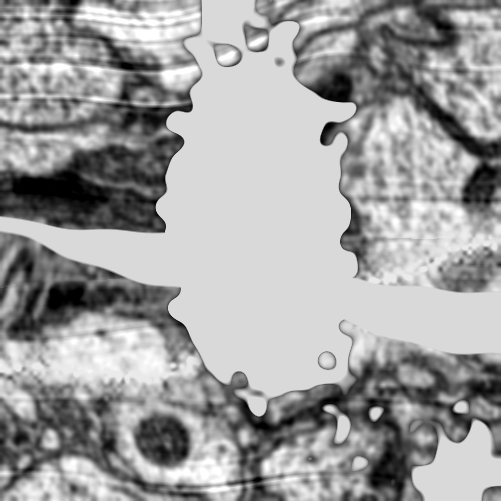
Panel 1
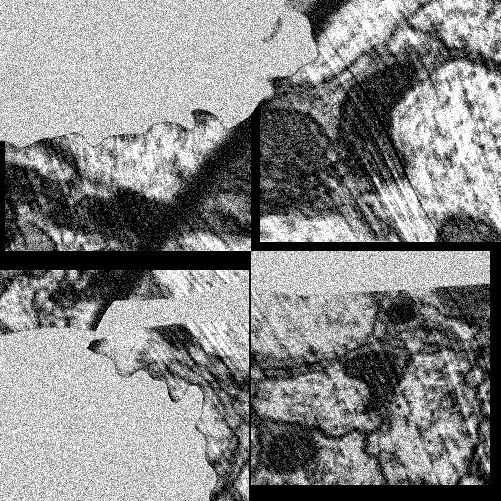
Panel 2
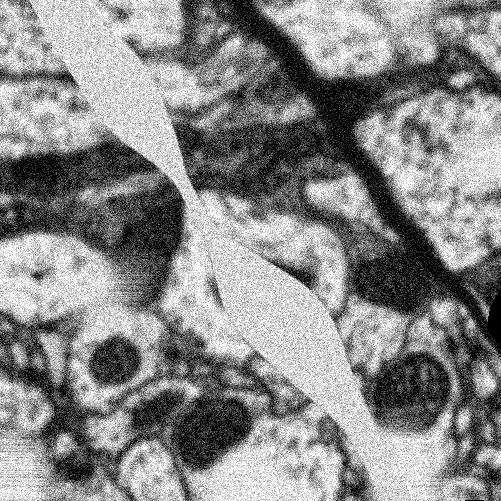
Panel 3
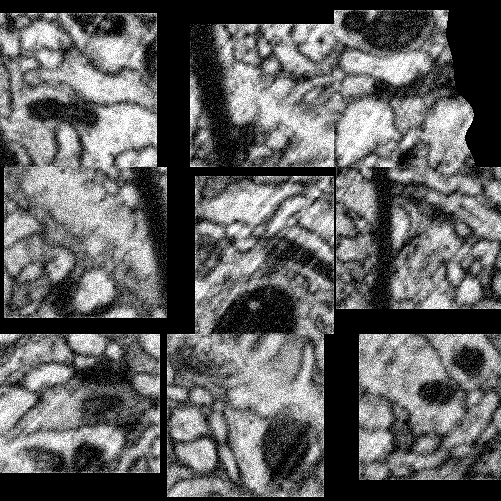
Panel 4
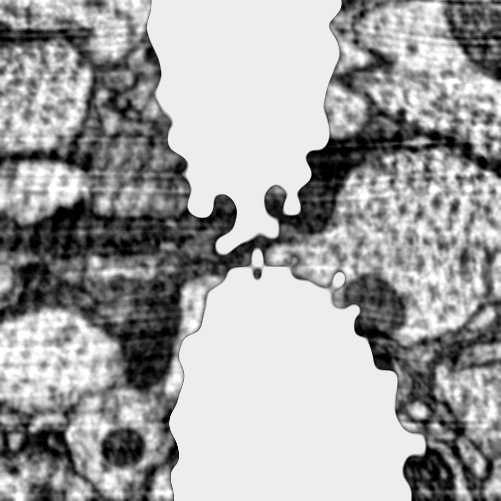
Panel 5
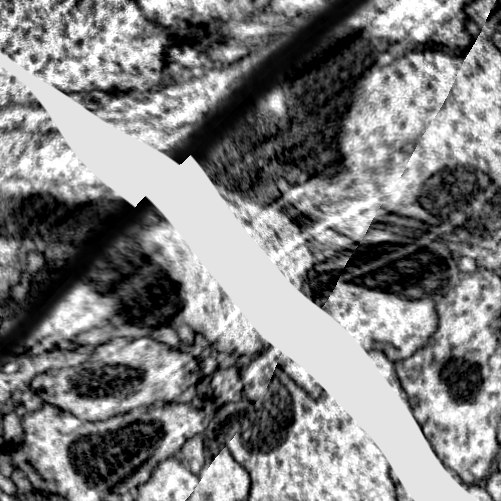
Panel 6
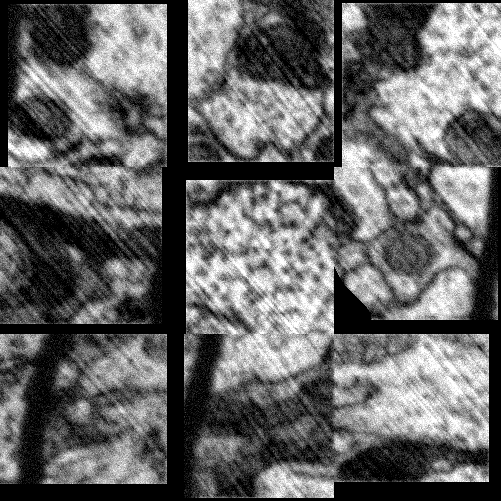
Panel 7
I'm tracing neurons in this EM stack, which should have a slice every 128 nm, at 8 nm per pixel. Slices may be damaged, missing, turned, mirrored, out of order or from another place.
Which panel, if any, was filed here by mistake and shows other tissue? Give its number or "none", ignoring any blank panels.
4

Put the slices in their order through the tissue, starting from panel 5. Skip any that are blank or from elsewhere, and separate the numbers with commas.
5, 3, 7, 6, 2, 1

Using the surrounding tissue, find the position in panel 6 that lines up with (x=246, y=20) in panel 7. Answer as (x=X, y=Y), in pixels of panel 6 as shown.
(x=309, y=254)

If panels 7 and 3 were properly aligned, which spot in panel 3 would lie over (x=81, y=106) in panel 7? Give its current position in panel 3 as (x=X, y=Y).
(x=145, y=351)

